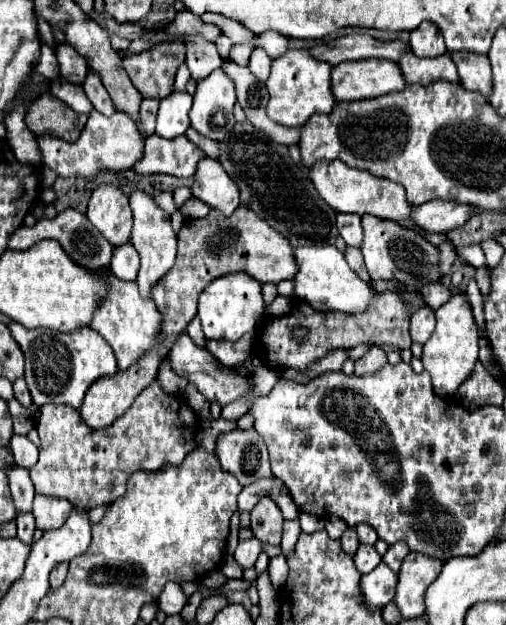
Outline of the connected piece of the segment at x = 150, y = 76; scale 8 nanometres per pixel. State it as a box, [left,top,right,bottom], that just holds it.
[123,39,185,99]

